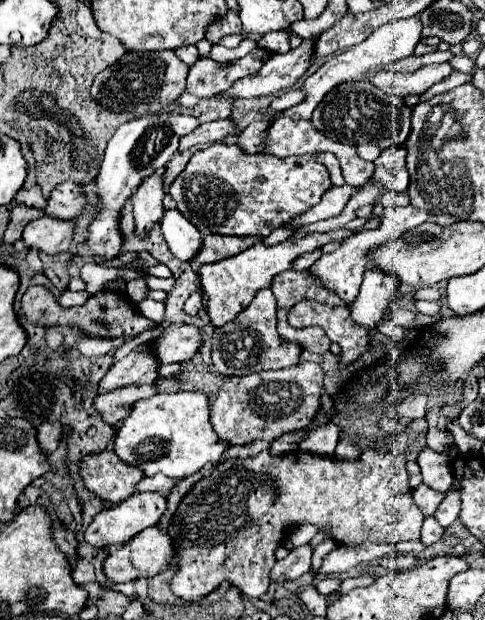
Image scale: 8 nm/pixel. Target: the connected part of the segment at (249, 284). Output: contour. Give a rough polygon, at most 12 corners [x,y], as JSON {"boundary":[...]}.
{"boundary":[[333,229],[255,243],[231,259],[203,265],[201,287],[217,327],[271,287],[295,257],[345,241]]}

